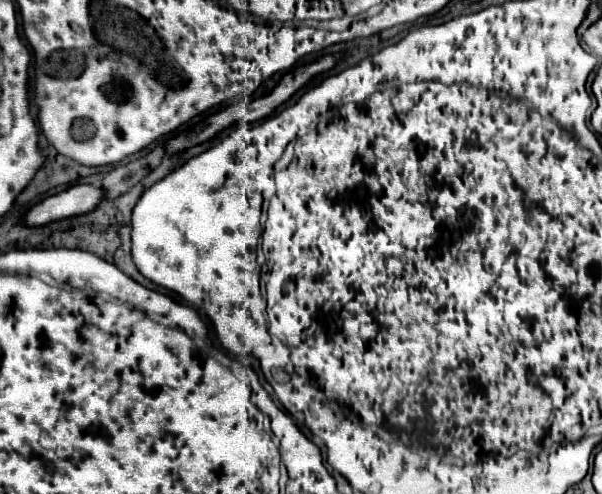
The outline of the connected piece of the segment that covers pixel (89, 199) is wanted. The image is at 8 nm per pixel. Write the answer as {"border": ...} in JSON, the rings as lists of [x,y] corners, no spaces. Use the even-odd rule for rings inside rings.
{"border":[[[73,185],[37,203],[23,219],[27,225],[47,225],[59,219],[87,215],[105,199],[107,191],[95,185]]]}

